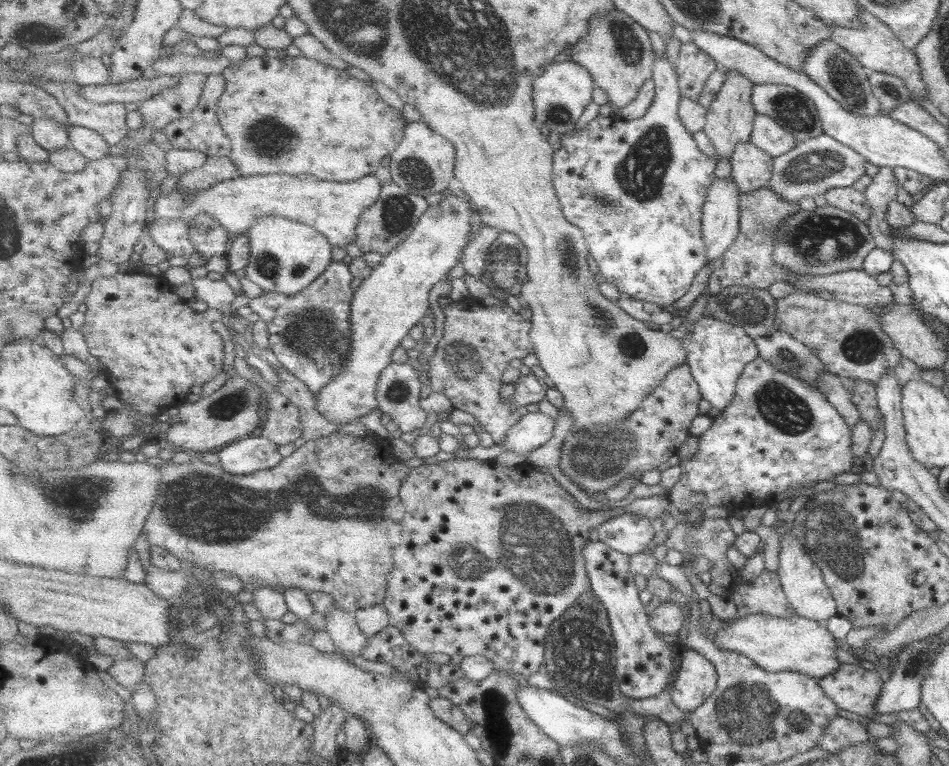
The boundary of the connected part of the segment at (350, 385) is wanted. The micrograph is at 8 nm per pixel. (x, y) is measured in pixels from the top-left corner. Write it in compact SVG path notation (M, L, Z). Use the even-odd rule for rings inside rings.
M455 185L447 190L446 197L442 197L436 205L431 205L419 219L413 234L408 239L383 257L380 265L376 266L367 278L355 289L352 300L352 349L348 354L342 371L318 394L315 394L317 408L331 421L340 426L357 421L359 416L371 414L375 408L380 410L378 384L382 372L390 366L393 354L405 336L409 336L411 328L415 328L422 321L429 308L429 292L433 286L447 278L447 274L457 266L459 256L463 257L464 250L470 242L472 216L472 202L459 186Z

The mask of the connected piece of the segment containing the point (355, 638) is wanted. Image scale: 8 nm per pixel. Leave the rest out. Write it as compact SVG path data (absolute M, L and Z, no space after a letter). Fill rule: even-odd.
M336 605L325 617L326 631L333 637L337 648L357 656L364 656L369 636L360 629L356 616Z

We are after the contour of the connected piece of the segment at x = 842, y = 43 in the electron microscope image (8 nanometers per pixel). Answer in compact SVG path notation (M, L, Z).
M862 7L859 17L861 17L859 18L861 28L839 28L837 26L829 28L831 41L839 45L843 51L851 54L851 57L868 71L887 73L900 78L910 92L910 98L918 96L926 99L926 88L920 74L918 59L913 51L905 49L895 37L894 32L891 32L891 29L869 15Z

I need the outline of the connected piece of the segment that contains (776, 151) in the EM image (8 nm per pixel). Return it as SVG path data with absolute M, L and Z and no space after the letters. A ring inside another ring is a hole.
M756 114L749 142L775 158L789 152L797 141L791 133L786 132L770 117Z

